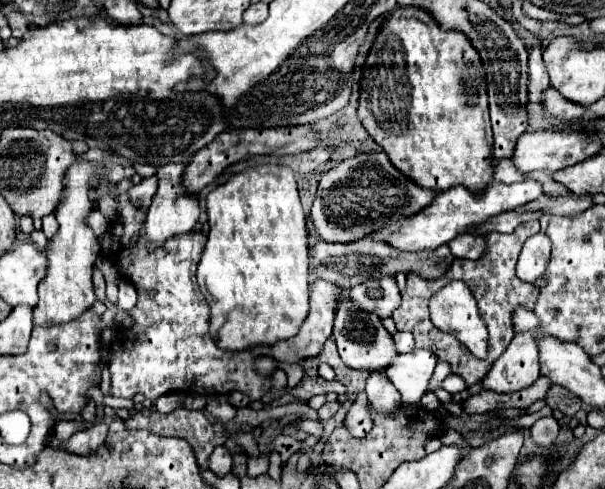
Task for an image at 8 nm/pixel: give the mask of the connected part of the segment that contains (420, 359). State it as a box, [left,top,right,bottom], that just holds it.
[387,349,437,407]

